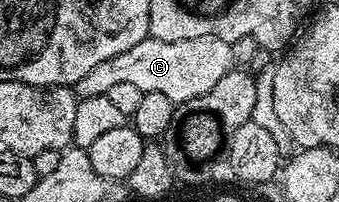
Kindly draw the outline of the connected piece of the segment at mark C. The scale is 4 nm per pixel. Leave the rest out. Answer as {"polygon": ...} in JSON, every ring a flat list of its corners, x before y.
{"polygon":[[151,35,136,43,136,47,120,51,120,55,112,55,112,59,104,59,104,63,92,67,92,71,88,71,88,75,78,81,76,92,79,98,105,97,119,83,132,83,140,87,143,94,160,91,168,95,168,99,183,103,212,91,212,87,216,87,219,79,224,79,224,75,233,65,230,42,224,39,201,37,165,41]]}

